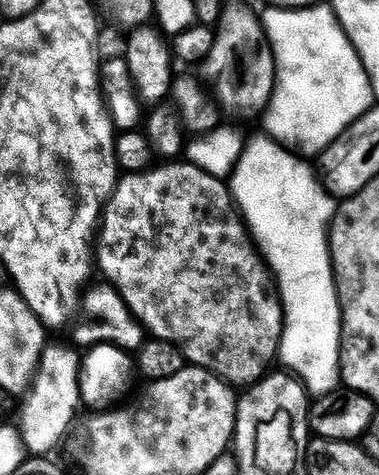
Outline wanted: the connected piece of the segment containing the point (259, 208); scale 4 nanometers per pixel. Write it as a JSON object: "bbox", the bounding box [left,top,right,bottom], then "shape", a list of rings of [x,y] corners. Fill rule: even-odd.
{"bbox":[230,135,341,399],"shape":[[[261,135],[247,142],[245,151],[232,172],[230,188],[244,224],[248,226],[253,241],[278,282],[278,292],[284,307],[284,334],[280,340],[279,364],[284,364],[285,366],[281,366],[289,374],[295,375],[313,398],[319,399],[337,392],[341,384],[340,301],[336,298],[332,252],[328,249],[328,230],[338,205],[319,181],[313,166],[311,169],[307,164],[311,165],[280,142]]]}

